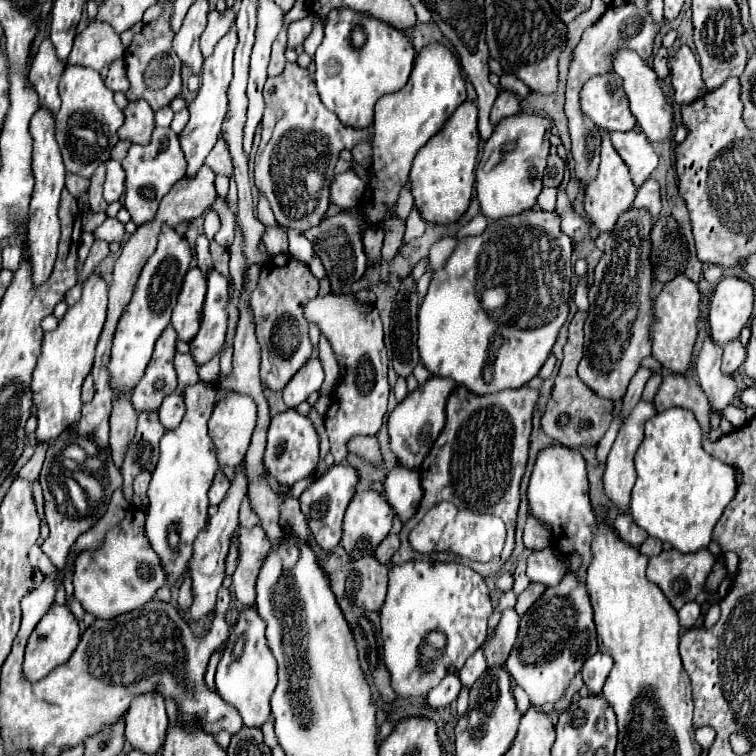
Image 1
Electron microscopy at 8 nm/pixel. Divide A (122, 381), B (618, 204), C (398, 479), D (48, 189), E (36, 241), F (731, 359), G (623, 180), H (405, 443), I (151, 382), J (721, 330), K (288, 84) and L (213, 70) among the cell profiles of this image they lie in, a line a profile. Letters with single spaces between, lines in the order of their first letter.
A
B G
C
D E
F
H
I
J
K
L

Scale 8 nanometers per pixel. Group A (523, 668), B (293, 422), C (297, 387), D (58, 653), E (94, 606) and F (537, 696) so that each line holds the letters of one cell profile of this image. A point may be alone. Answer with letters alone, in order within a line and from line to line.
A F
B
C
D
E

